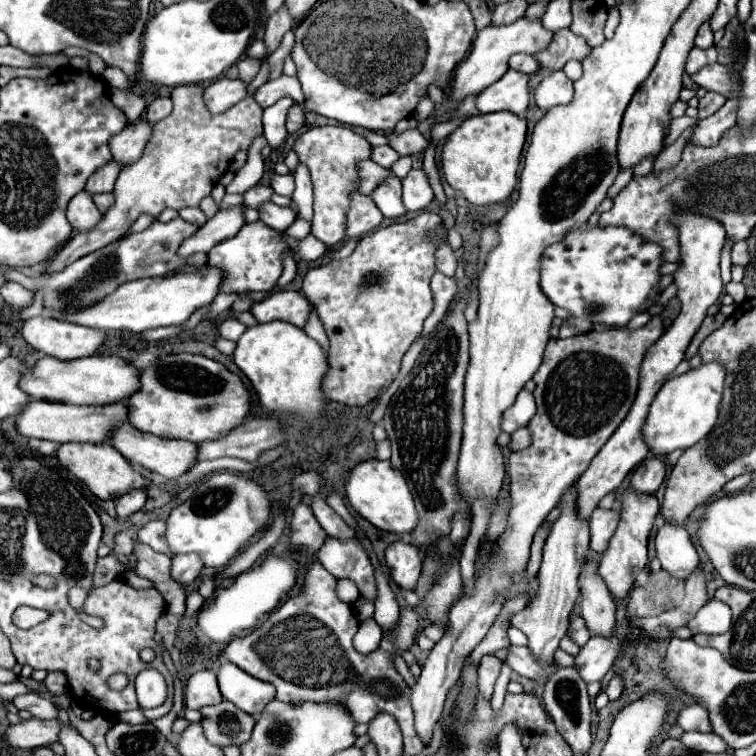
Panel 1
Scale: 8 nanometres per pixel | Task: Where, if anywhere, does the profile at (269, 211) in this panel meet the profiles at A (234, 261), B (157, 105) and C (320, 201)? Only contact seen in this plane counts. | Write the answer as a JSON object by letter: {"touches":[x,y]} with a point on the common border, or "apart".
{"A":{"touches":[271,226]},"B":"apart","C":"apart"}

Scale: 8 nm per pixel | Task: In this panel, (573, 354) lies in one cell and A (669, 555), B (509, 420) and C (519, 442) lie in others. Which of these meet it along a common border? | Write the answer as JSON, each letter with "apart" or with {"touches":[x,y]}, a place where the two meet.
{"A":"apart","B":{"touches":[536,408]},"C":{"touches":[530,441]}}

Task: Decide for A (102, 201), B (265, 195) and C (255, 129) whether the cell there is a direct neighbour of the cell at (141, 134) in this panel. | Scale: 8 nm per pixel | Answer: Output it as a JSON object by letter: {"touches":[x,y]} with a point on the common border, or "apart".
{"A":"apart","B":"apart","C":{"touches":[142,150]}}

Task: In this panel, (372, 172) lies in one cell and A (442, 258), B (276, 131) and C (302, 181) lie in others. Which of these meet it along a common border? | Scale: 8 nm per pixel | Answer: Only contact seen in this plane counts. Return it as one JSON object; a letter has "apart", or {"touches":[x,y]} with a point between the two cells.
{"A":"apart","B":"apart","C":"apart"}

